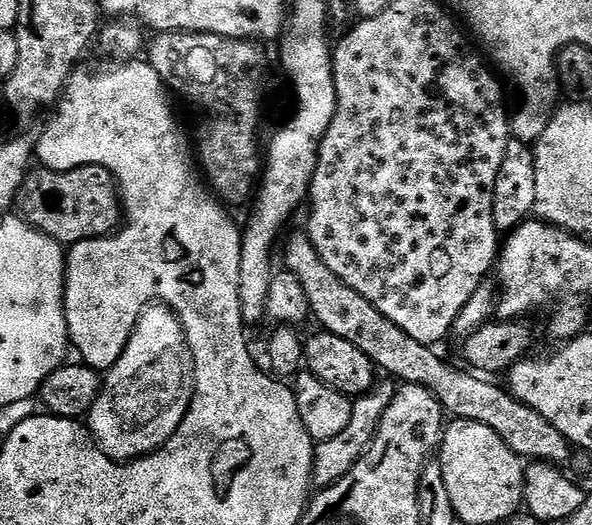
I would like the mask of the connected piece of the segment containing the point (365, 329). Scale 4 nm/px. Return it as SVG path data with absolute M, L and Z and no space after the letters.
M308 234L293 235L285 243L285 267L288 274L299 277L303 289L309 298L309 310L321 324L320 330L329 331L335 337L343 337L350 345L355 345L359 353L367 353L378 372L385 371L390 380L398 384L419 385L425 387L436 399L441 402L441 410L446 416L463 421L479 421L479 425L487 425L487 429L495 429L499 437L522 460L536 461L538 463L551 463L565 465L569 459L571 445L547 421L547 417L539 417L535 409L523 405L513 395L510 395L504 386L496 387L496 382L474 373L472 370L460 371L457 367L451 367L444 363L436 355L434 348L427 343L415 341L395 321L387 321L379 309L367 297L355 293L319 257L315 245L309 239Z

